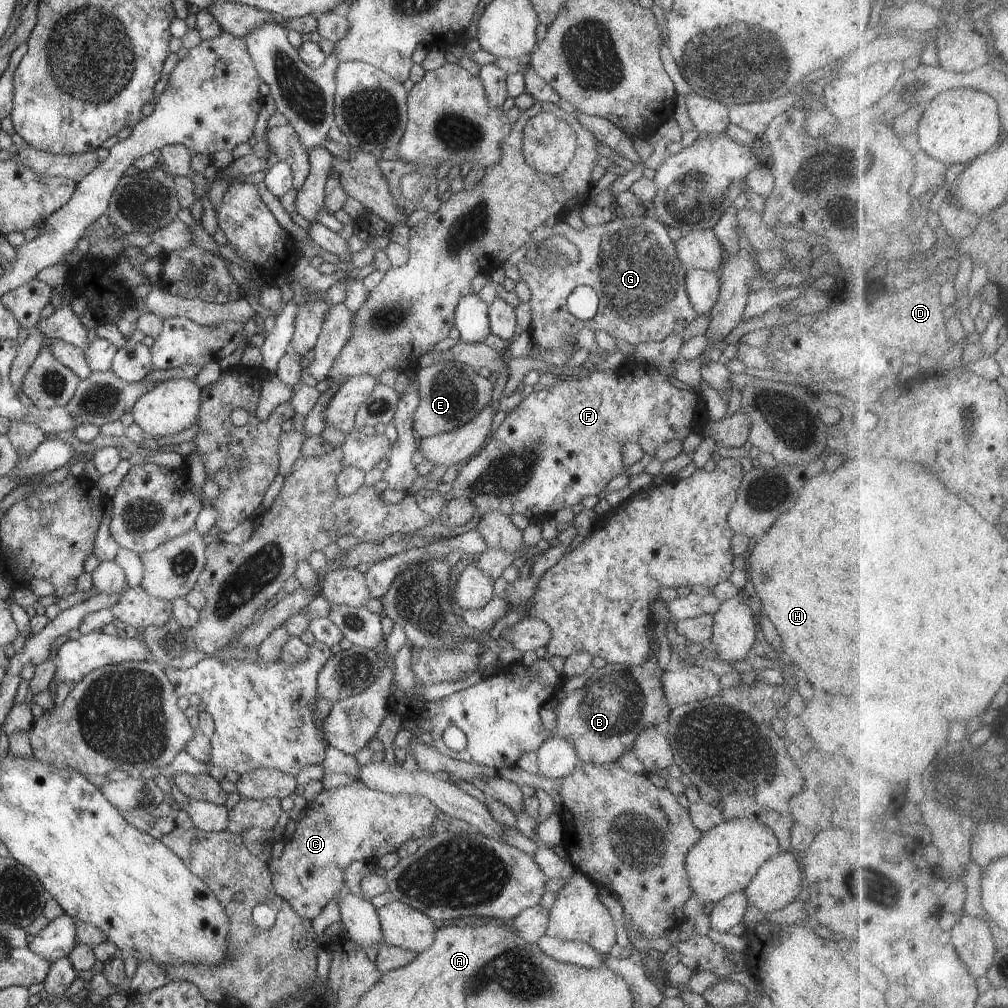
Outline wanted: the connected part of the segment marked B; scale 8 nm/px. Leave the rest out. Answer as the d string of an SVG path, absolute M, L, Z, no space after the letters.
M656 652L642 666L629 667L607 663L596 669L594 675L584 683L582 688L568 692L568 695L557 704L555 731L549 735L570 740L577 757L582 762L601 765L618 761L626 751L633 750L635 738L641 730L654 725L664 726L672 709L664 696L661 679L654 676L654 669L658 667L657 660Z

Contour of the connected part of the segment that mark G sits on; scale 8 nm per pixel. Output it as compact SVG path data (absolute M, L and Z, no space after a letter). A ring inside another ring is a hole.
M639 212L610 220L602 226L584 226L576 230L560 220L553 227L540 225L531 234L531 240L527 246L537 241L548 238L548 234L565 236L575 248L578 254L572 262L561 263L560 267L536 267L526 260L517 263L521 279L528 285L531 292L531 321L528 332L533 340L544 350L551 351L560 348L563 343L571 343L578 350L576 336L582 328L589 328L594 332L604 330L614 338L624 339L634 346L642 343L662 342L668 335L680 335L686 326L697 318L698 314L690 302L685 288L685 276L687 270L678 258L675 242L668 235L668 227L656 219L653 214L640 214ZM580 285L593 288L599 296L600 306L598 312L591 318L581 321L573 317L566 308L567 298L570 293Z

